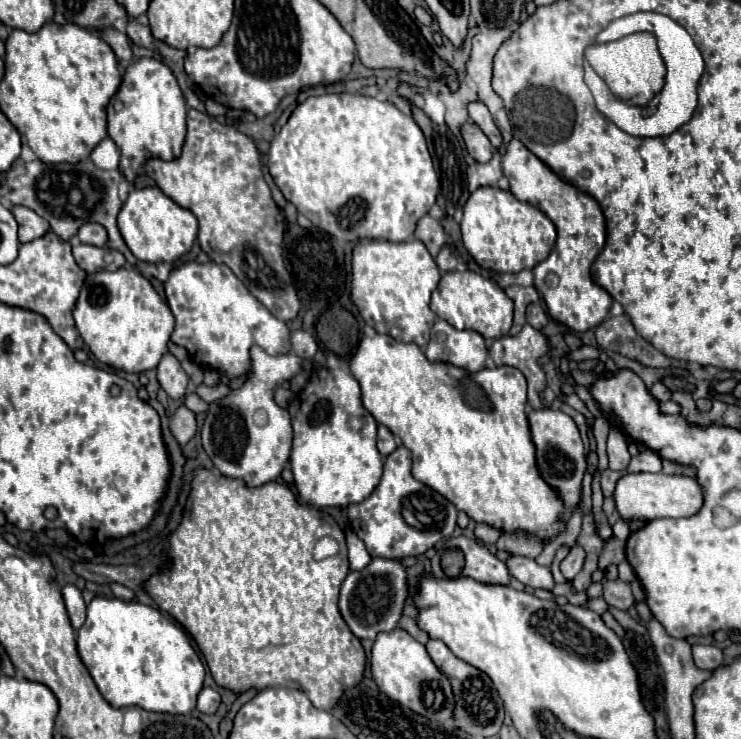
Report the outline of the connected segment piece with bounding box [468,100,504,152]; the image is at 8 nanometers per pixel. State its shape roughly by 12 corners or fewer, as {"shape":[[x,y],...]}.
{"shape":[[478,100],[468,106],[472,122],[498,152],[504,140],[488,108]]}

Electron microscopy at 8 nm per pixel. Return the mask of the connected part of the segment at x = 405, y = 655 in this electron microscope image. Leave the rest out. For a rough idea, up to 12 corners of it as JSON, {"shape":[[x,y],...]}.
{"shape":[[406,630],[378,632],[370,670],[394,702],[452,718],[448,678]]}

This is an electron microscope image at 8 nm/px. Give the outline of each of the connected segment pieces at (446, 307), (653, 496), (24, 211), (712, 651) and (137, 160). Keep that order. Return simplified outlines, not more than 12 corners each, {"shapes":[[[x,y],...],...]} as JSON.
{"shapes":[[[446,272],[430,308],[458,330],[506,336],[512,300],[480,274]],[[628,474],[614,492],[622,520],[686,518],[702,508],[690,476]],[[12,206],[22,244],[50,230],[48,222],[26,206]],[[712,644],[692,646],[694,662],[702,670],[722,664],[722,650]],[[164,62],[126,68],[108,136],[134,180],[180,156],[186,102]]]}

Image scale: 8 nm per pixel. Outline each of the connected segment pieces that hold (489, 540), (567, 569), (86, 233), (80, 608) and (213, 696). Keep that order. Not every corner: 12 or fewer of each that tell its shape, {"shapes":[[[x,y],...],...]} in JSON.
{"shapes":[[[476,524],[476,538],[494,544],[502,532],[490,524]],[[582,546],[570,550],[562,560],[560,572],[566,580],[582,570],[586,552]],[[84,224],[78,238],[84,244],[106,246],[106,228]],[[74,584],[62,588],[74,630],[86,620],[82,592]],[[202,688],[198,710],[214,714],[220,706],[220,694],[214,688]]]}

